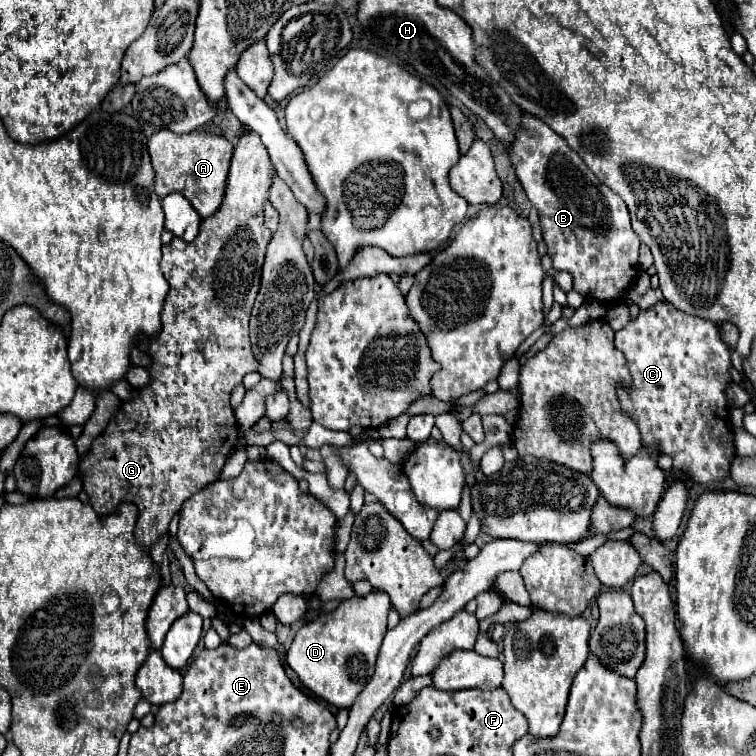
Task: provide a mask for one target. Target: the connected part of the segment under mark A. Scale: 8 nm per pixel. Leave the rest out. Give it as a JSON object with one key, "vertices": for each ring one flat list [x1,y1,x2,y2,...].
{"vertices":[[160,130,150,136,148,150,150,150,152,166,156,170,154,190,160,198,172,192,180,192,190,200,190,204,198,210,202,218,208,218,214,212,218,212,224,200,226,178,234,152,234,144,230,140,218,134,210,134,206,130,194,130,182,136,168,130]]}

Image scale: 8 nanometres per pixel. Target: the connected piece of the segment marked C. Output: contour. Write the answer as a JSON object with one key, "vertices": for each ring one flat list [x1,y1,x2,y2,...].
{"vertices":[[658,302,654,308,650,310,642,310,640,316,632,322,628,322,628,326,624,326,622,330,616,332,616,348,626,356,628,360,628,368,632,372,632,390,622,390,618,392,620,396,620,402,622,402,622,408,632,414,640,426,640,432,642,432,642,444,654,444,658,442,662,452,672,456,674,458,674,472,682,472,686,476,690,476,694,482,700,482,700,484,710,484,710,482,716,482,716,480,722,480,728,470,730,470,730,456,734,456,734,444,732,444,732,432,728,428,728,420,724,416,728,416,728,402,726,402,726,388,728,384,732,382,730,380,730,374,728,374,728,368,730,368,730,352,728,352,728,346,722,342,720,338,720,330,716,324,712,324,710,320,700,320,696,316,688,316,686,312,680,312,676,310,670,302]]}

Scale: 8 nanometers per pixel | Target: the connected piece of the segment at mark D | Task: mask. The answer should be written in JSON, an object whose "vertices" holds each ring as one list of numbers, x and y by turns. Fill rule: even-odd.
{"vertices":[[374,590,368,596,352,596,334,612,320,614,302,626,288,650,288,666,300,676,302,684,336,708,350,708,374,674,376,656,386,634,390,600,386,592]]}

